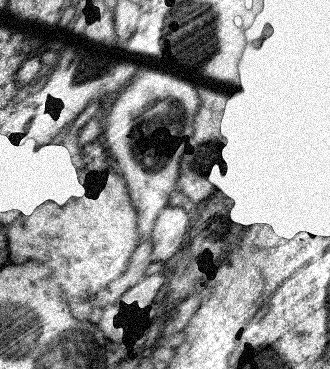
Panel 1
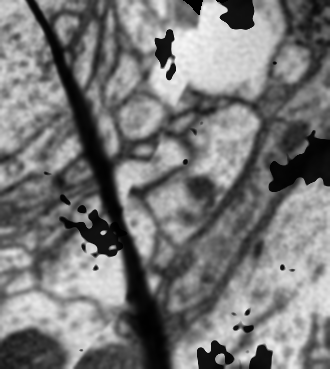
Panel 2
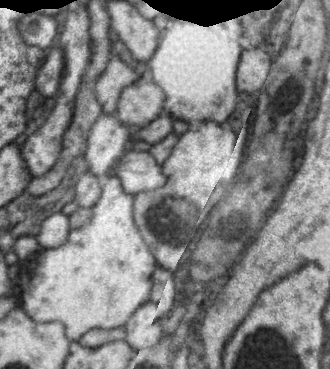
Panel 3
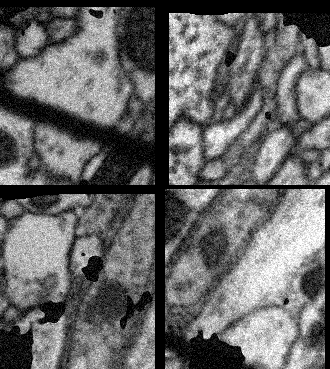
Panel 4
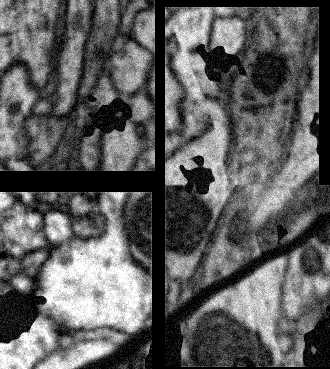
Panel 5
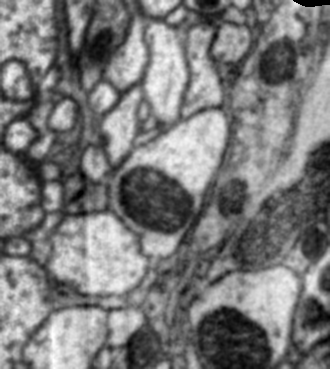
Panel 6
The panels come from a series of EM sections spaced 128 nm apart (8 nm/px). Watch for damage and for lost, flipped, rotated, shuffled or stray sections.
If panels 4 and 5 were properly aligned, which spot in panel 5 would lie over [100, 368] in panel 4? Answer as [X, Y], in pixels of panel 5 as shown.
[268, 157]

